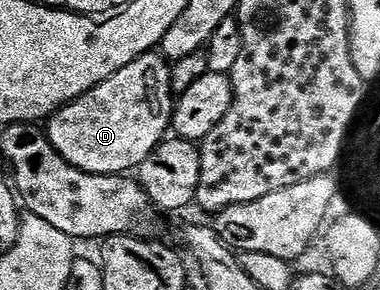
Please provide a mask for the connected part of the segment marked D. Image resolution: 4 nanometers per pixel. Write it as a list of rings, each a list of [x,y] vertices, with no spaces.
[[[150,52],[143,56],[139,56],[135,60],[131,60],[131,64],[127,64],[127,68],[119,68],[119,72],[115,72],[115,76],[103,80],[103,84],[99,84],[95,88],[88,90],[82,98],[77,98],[73,102],[68,102],[63,109],[58,110],[47,122],[49,139],[54,148],[59,152],[59,156],[63,156],[63,160],[67,160],[75,168],[79,168],[83,172],[91,172],[92,174],[128,175],[130,172],[136,171],[143,164],[143,160],[147,160],[147,156],[151,156],[151,152],[155,147],[165,141],[173,124],[175,90],[173,94],[173,74],[169,69],[171,69],[170,63],[166,61],[160,53]]]

